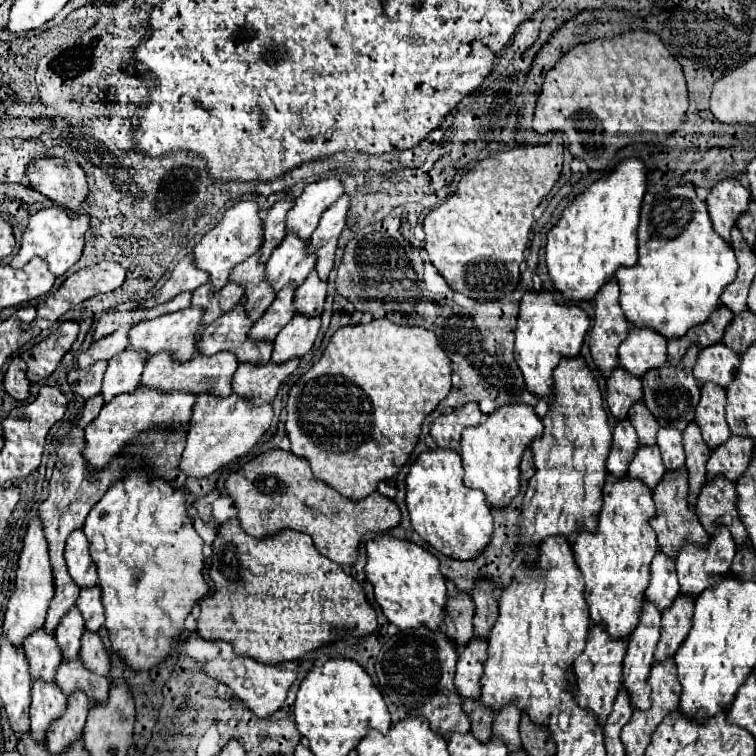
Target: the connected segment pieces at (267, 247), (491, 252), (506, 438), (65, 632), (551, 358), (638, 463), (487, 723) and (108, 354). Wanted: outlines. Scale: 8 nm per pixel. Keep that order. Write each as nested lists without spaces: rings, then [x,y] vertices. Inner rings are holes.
[[[281,199],[267,211],[267,217],[265,217],[265,223],[263,223],[263,229],[265,229],[263,245],[259,249],[261,251],[261,259],[259,259],[261,263],[267,263],[273,249],[287,235],[287,231],[285,231],[285,215],[287,215],[287,211],[291,207],[293,207],[293,199]]]
[[[555,145],[515,147],[509,151],[497,151],[493,157],[479,161],[475,169],[467,171],[461,177],[455,195],[447,197],[439,209],[431,211],[425,217],[425,251],[429,253],[431,263],[445,277],[453,291],[463,293],[475,301],[501,301],[517,289],[521,275],[519,265],[525,257],[529,231],[533,225],[533,211],[551,193],[553,185],[561,175],[561,165],[563,149]]]
[[[507,405],[491,415],[483,415],[479,427],[469,427],[463,431],[459,455],[463,459],[465,485],[471,489],[481,489],[491,507],[507,507],[521,487],[519,463],[523,451],[531,445],[531,441],[535,441],[541,435],[543,423],[529,405]]]
[[[73,605],[67,611],[67,617],[63,617],[63,621],[59,621],[59,627],[55,631],[65,659],[75,659],[79,655],[79,641],[81,641],[83,631],[85,631],[83,629],[83,615]]]
[[[529,291],[523,295],[515,329],[515,361],[523,373],[529,393],[549,399],[549,391],[553,387],[553,369],[563,357],[571,359],[581,353],[589,323],[589,317],[577,305],[559,305],[555,301],[555,293],[551,291]]]
[[[641,445],[633,457],[633,461],[629,463],[629,473],[631,479],[639,479],[643,481],[649,489],[655,491],[655,485],[659,485],[659,481],[665,475],[661,457],[659,457],[659,449],[657,445],[653,447],[645,447]]]
[[[465,699],[463,711],[471,721],[471,733],[475,735],[475,739],[487,743],[491,739],[491,723],[495,719],[495,711],[483,707],[479,699]]]
[[[125,325],[123,329],[117,329],[115,333],[95,341],[87,351],[83,351],[79,355],[79,367],[89,367],[89,365],[93,365],[95,361],[101,361],[101,359],[109,361],[113,355],[125,351],[127,345],[129,345],[129,339],[127,339],[129,329],[131,329],[131,325]]]

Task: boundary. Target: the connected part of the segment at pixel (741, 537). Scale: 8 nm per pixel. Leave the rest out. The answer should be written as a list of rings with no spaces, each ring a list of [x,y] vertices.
[[[717,477],[711,483],[703,485],[703,491],[697,501],[697,517],[709,537],[715,535],[715,525],[725,525],[731,531],[731,537],[737,545],[747,541],[745,525],[737,515],[737,493],[735,483],[725,477]]]

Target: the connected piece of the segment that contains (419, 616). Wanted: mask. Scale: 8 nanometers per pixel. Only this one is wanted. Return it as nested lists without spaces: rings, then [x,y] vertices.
[[[381,535],[367,543],[367,579],[375,587],[375,601],[383,609],[389,623],[401,631],[427,627],[431,631],[443,627],[447,587],[445,577],[439,571],[439,561],[425,547],[399,541],[389,535]]]

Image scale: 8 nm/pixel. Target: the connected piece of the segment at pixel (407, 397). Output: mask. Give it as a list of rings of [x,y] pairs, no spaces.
[[[389,319],[341,327],[331,337],[323,357],[289,389],[285,429],[291,439],[291,453],[305,457],[315,477],[337,489],[343,497],[361,501],[377,491],[381,481],[393,479],[409,461],[423,419],[437,409],[449,391],[451,361],[439,347],[433,331],[423,327],[401,327]]]

